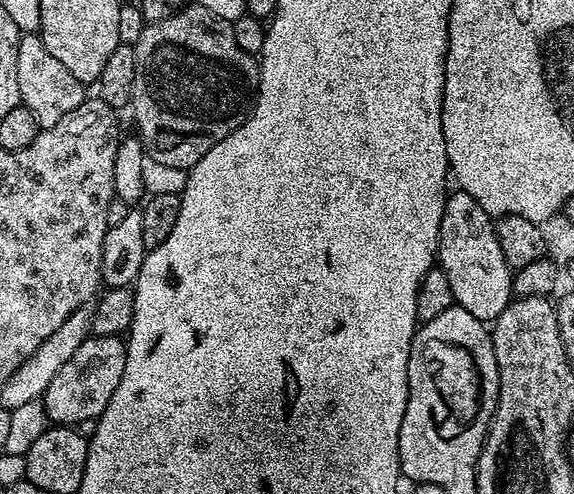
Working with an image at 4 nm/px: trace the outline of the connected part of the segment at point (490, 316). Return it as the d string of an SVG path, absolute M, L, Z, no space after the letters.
M455 189L447 196L441 217L437 263L445 277L449 277L454 306L465 309L465 313L473 313L482 323L490 324L511 304L513 269L505 261L505 253L501 253L492 216L481 209L469 193Z

